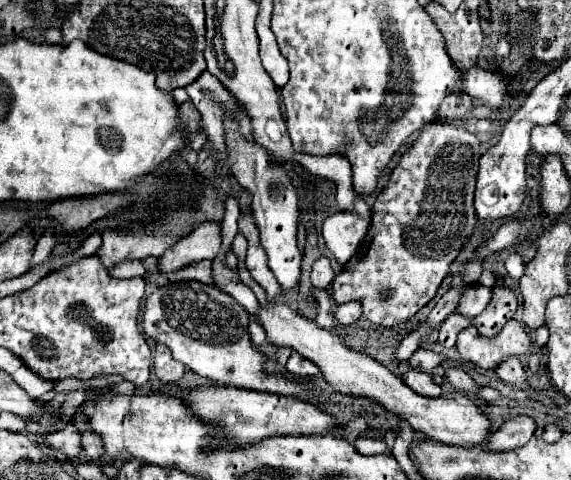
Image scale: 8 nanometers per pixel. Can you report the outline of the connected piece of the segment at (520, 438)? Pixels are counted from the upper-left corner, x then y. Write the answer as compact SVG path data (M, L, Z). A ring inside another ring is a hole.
M516 416L506 422L498 430L490 434L490 440L482 444L482 450L510 450L526 444L536 430L536 422L528 416Z

